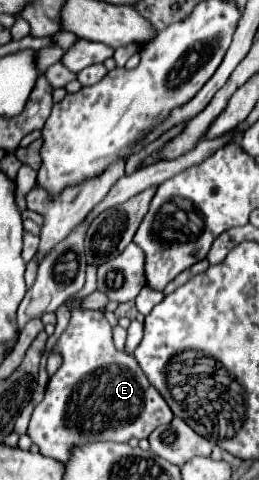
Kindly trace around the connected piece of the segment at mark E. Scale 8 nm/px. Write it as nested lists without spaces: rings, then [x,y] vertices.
[[[87,265],[85,287],[75,297],[69,297],[71,321],[55,345],[63,355],[63,365],[49,379],[45,397],[35,407],[27,429],[27,435],[39,445],[41,453],[57,461],[69,459],[71,445],[93,441],[127,443],[131,437],[145,439],[155,427],[173,419],[169,405],[147,381],[137,361],[115,349],[105,315],[81,307],[81,301],[95,291],[95,269],[95,265]]]

